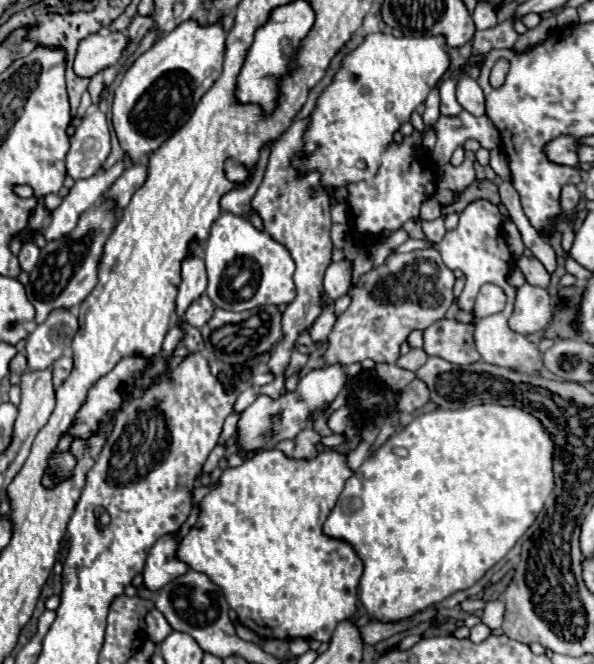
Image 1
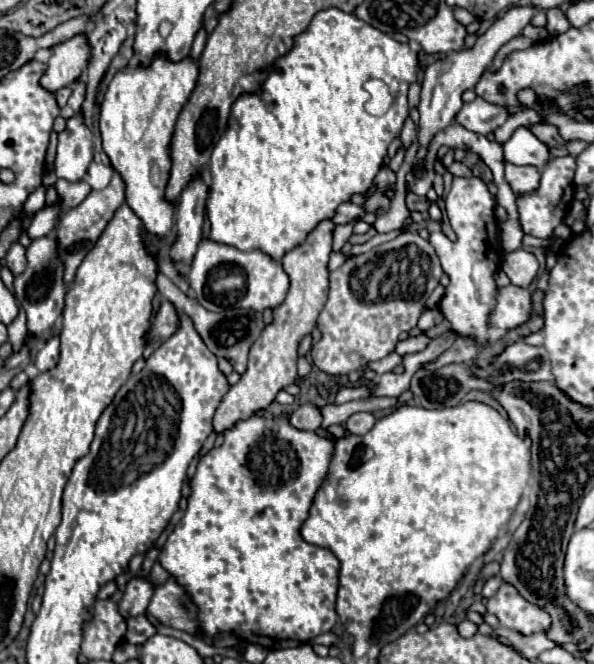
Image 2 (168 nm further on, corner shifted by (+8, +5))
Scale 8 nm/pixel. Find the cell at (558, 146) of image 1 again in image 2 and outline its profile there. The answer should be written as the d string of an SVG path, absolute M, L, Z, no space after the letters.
M518 127L504 149L504 159L514 165L542 167L550 161L550 147L542 143L530 129Z

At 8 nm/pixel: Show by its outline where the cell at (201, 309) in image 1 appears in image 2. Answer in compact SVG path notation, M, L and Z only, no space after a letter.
M162 299L160 309L158 309L158 313L154 315L154 321L152 321L152 331L148 333L148 341L152 341L154 335L160 335L162 341L166 341L168 337L172 337L178 331L178 327L180 327L178 309L174 307L172 301Z

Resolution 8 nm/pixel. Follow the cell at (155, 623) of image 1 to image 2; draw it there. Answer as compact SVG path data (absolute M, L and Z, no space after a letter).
M138 615L138 617L128 619L128 633L126 633L128 643L142 645L154 633L156 633L156 627L150 623L150 619L146 615Z

